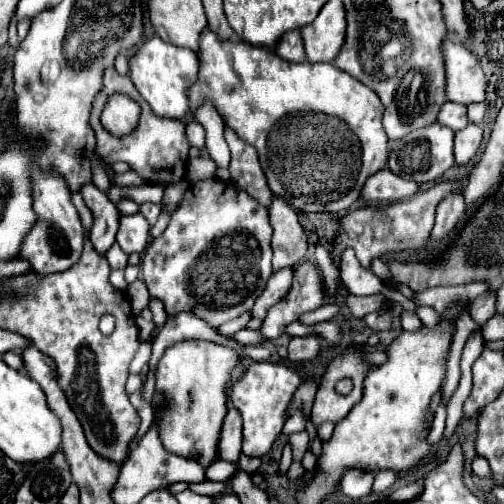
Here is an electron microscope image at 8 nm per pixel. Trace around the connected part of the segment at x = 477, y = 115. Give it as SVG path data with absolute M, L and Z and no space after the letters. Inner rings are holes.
M483 102L469 104L469 122L481 124L483 122L483 116L485 116L485 104Z

